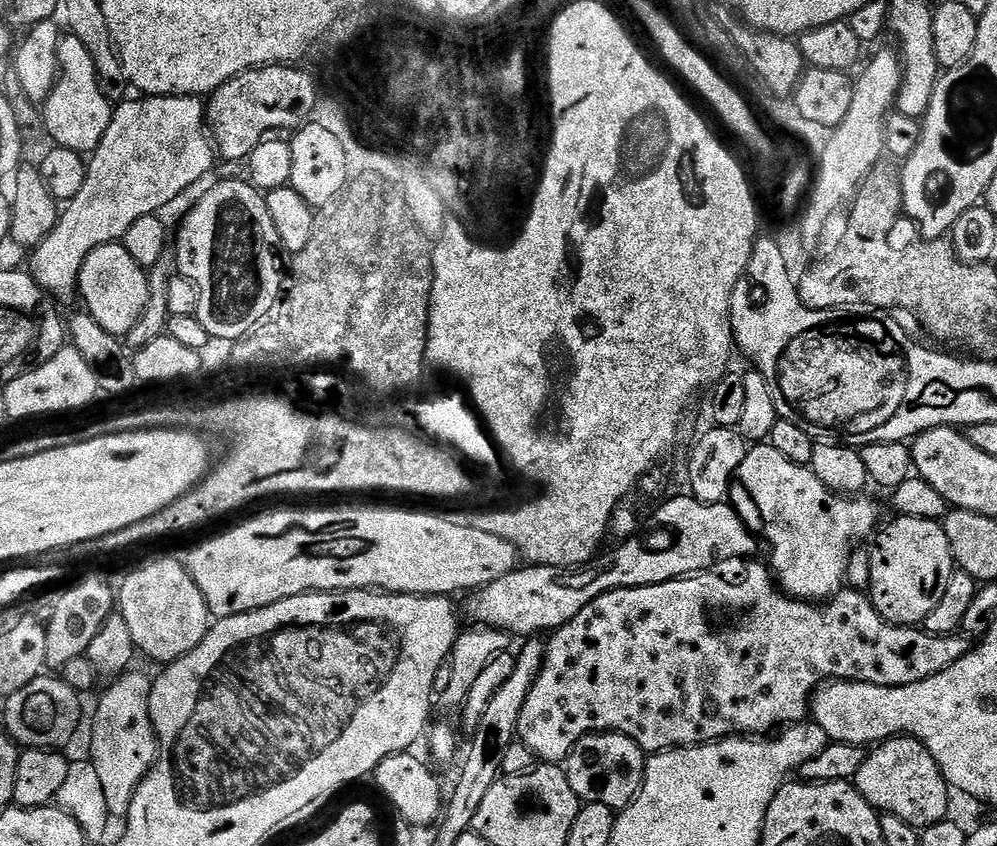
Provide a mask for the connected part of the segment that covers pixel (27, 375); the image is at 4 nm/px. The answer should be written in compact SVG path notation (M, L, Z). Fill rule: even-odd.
M65 346L61 352L54 354L50 362L39 364L36 368L31 368L29 372L22 373L14 382L3 385L2 399L6 402L6 410L13 421L24 420L27 416L44 416L47 412L68 412L71 408L84 408L87 404L92 404L96 400L96 395L101 395L100 380L96 377L95 370L82 358L82 354L77 348Z

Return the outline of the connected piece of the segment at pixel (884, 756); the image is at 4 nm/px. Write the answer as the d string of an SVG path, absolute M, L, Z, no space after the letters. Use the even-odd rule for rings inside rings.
M901 734L875 745L865 755L854 783L862 798L877 812L902 818L902 822L910 822L915 828L926 829L949 815L950 789L942 770L923 742L913 737Z

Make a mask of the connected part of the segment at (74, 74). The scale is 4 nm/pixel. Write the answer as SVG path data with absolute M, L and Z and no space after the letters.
M71 34L61 35L58 62L60 71L56 85L42 105L44 128L52 135L51 143L55 147L91 154L98 146L98 142L102 142L102 134L106 134L106 126L110 126L113 101L108 100L106 94L102 94L94 58L90 58L86 46L82 46L78 38L74 38Z

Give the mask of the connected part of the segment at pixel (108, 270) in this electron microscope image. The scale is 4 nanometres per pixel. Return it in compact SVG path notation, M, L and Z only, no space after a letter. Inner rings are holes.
M123 243L98 246L84 260L80 271L79 299L84 299L83 307L110 335L123 338L142 318L148 301L148 272L127 253Z

